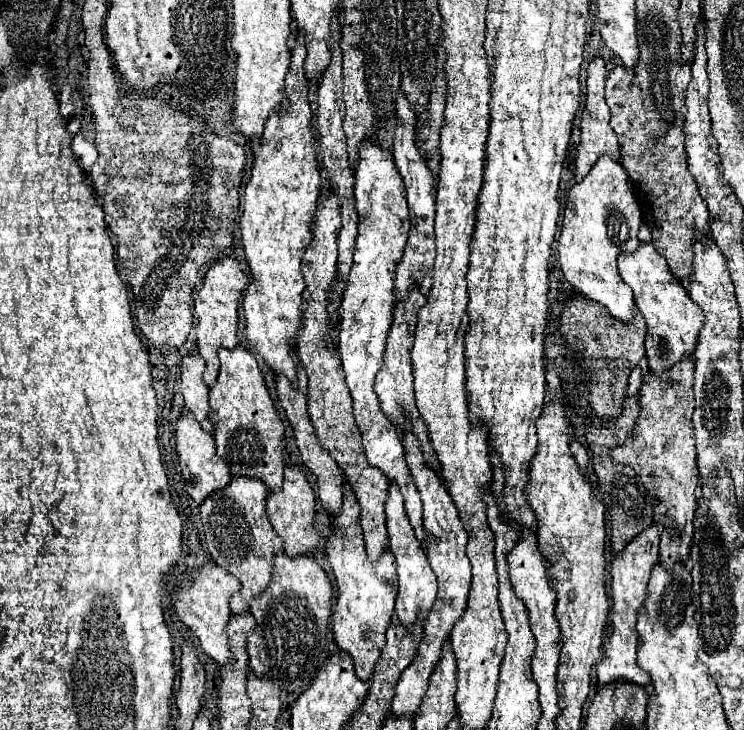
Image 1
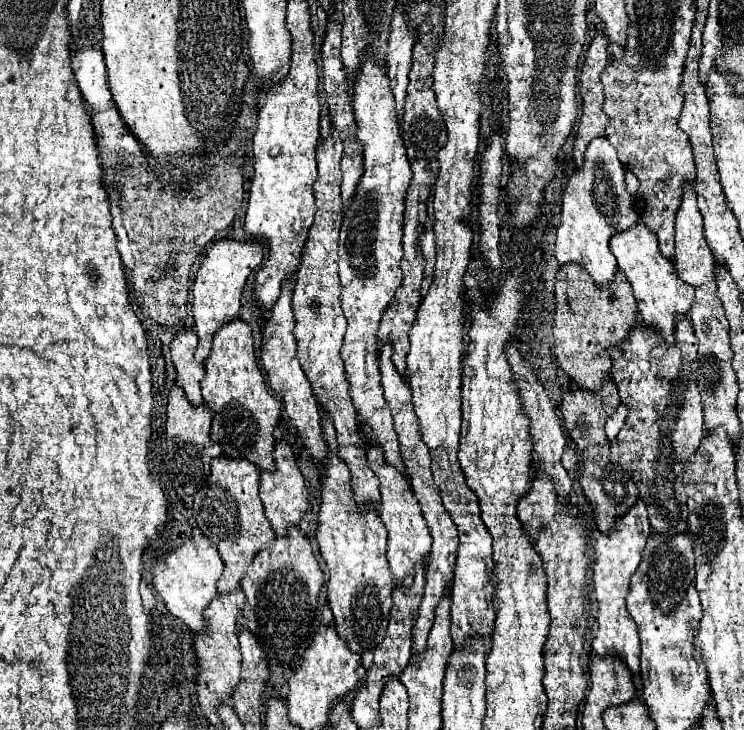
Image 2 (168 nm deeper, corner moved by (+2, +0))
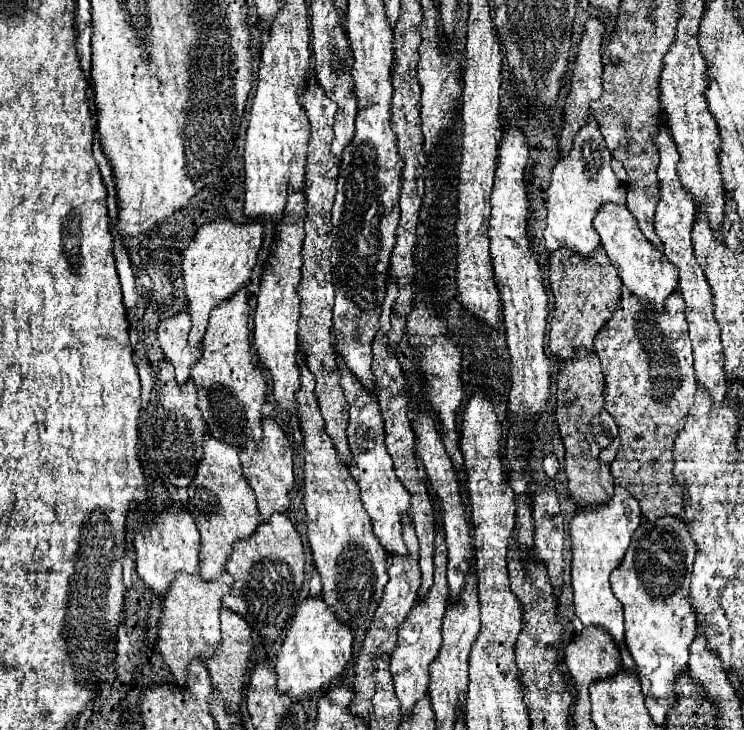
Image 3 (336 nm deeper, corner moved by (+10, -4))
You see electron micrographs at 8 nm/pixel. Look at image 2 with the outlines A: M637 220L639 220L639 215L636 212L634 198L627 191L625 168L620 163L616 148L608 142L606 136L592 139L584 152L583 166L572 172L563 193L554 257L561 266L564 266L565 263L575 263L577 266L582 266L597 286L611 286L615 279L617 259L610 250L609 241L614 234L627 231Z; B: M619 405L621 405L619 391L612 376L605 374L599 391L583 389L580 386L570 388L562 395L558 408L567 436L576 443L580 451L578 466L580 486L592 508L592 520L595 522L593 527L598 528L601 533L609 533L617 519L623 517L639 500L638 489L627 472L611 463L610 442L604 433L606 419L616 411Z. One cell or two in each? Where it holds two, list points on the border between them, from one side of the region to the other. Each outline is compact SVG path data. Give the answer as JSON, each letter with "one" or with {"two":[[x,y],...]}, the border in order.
{"A":"one","B":"one"}

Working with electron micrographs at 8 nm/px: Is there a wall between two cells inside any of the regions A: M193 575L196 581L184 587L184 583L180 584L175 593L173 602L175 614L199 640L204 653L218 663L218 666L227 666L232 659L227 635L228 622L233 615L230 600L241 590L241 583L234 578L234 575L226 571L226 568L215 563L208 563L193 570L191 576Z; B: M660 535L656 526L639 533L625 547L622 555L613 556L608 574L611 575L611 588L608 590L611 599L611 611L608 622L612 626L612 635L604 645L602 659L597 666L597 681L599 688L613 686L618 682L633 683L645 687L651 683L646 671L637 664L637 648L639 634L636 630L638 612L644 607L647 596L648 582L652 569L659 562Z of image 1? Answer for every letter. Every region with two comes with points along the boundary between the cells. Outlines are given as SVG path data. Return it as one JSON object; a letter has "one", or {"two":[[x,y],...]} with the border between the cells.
{"A":"one","B":"one"}

